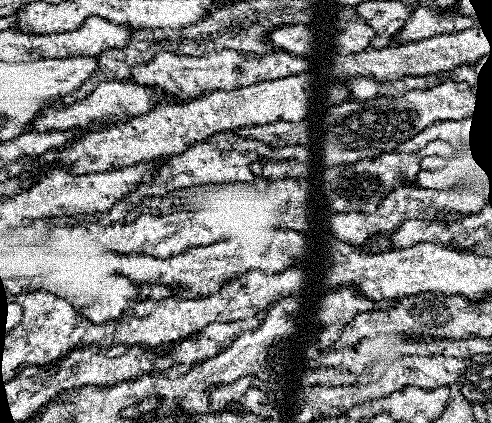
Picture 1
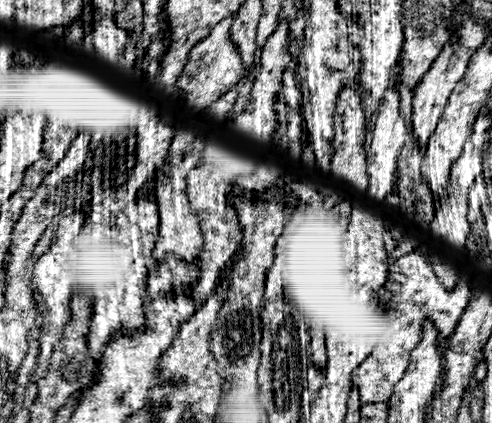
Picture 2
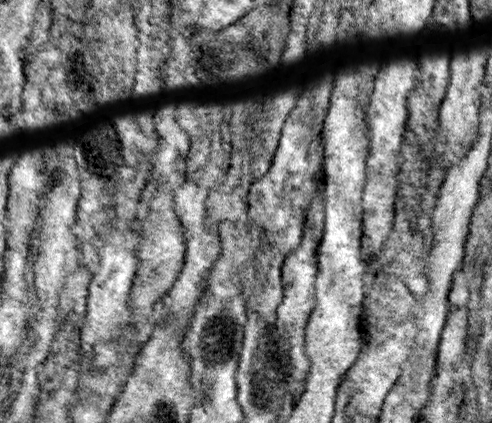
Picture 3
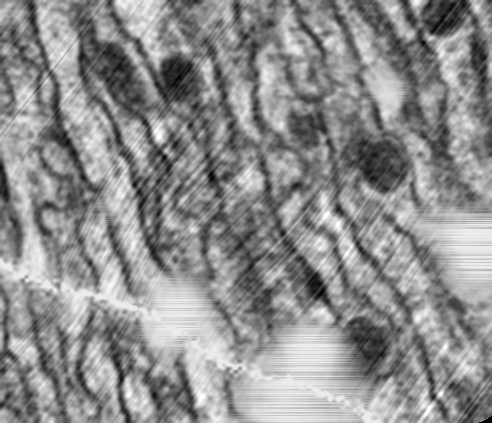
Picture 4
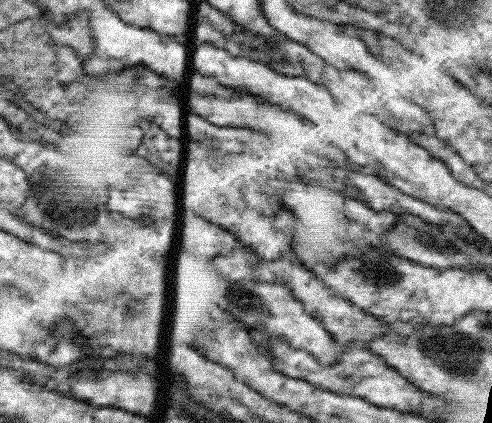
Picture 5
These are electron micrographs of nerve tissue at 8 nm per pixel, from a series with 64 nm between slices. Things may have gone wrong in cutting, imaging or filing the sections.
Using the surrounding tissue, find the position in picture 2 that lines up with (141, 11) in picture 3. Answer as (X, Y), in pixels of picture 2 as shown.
(129, 39)

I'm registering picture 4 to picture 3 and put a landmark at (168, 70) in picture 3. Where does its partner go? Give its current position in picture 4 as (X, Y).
(399, 315)

